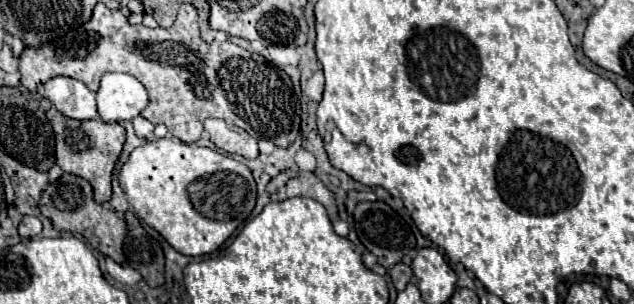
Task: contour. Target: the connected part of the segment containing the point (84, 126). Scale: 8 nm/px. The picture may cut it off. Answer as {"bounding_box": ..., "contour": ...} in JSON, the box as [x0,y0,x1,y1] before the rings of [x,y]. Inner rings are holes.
{"bounding_box":[47,108,125,202],"contour":[[[57,108],[47,110],[47,118],[55,130],[55,160],[57,166],[67,172],[85,178],[95,190],[95,202],[111,200],[111,180],[115,164],[125,144],[125,128],[121,124],[107,124],[101,120],[73,120],[61,114]]]}

